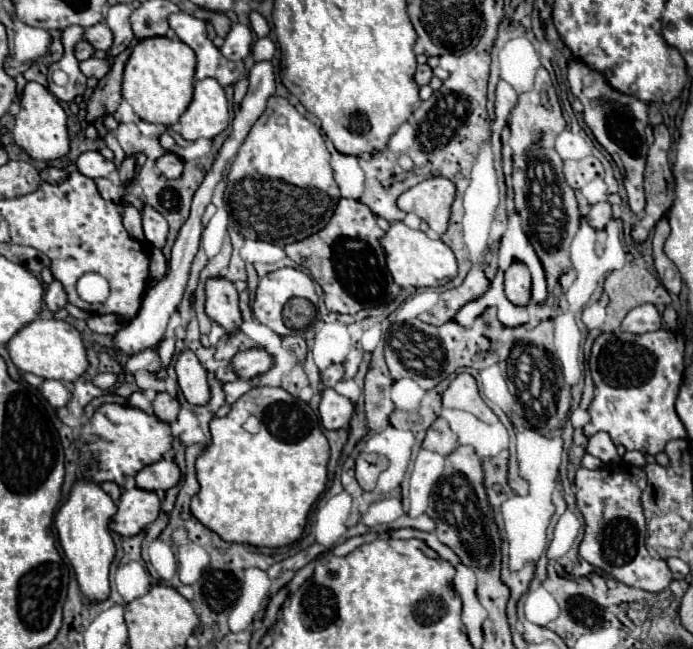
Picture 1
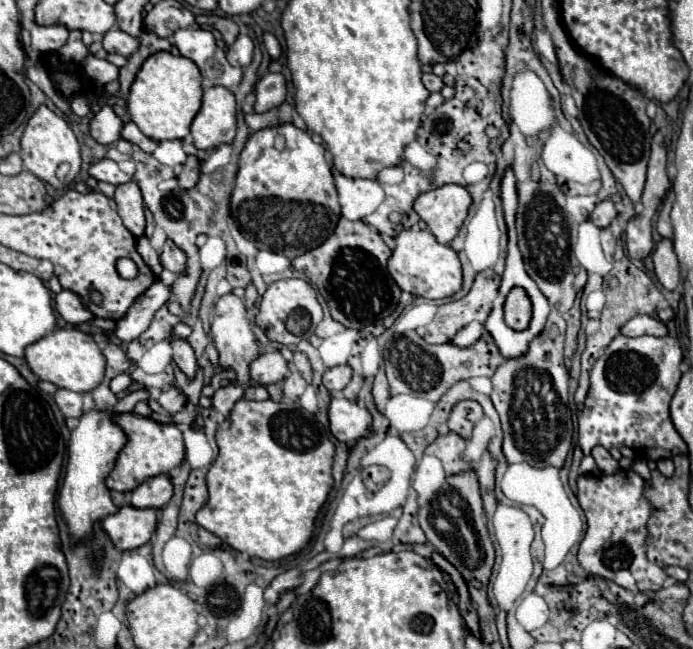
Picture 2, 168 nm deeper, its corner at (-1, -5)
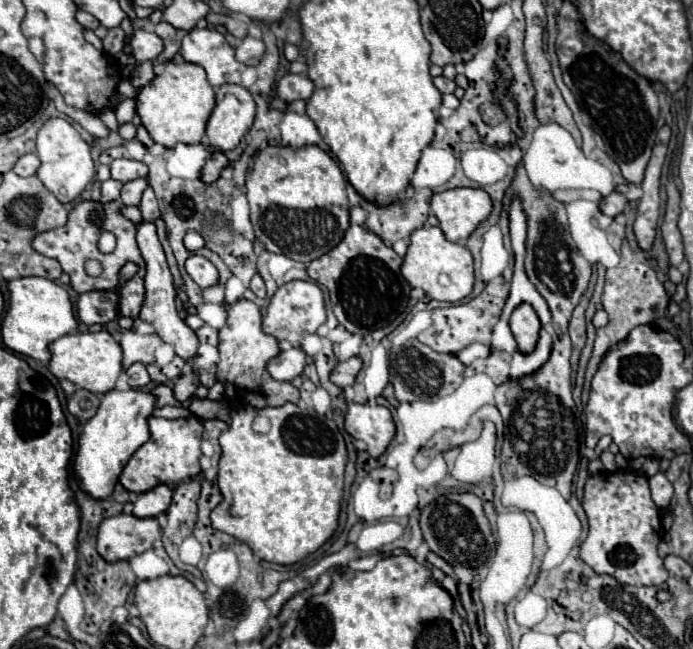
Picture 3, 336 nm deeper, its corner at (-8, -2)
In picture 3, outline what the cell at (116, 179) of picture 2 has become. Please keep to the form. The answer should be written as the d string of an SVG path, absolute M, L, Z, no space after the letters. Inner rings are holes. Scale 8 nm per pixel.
M121 158L111 164L111 178L119 180L119 182L129 182L129 180L135 180L141 176L147 176L147 166L143 162Z

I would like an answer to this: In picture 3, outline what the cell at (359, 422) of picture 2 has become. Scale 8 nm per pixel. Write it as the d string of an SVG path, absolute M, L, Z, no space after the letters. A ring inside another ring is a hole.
M349 404L345 416L345 430L367 444L367 452L373 458L379 458L389 442L395 438L395 422L391 412L379 404Z

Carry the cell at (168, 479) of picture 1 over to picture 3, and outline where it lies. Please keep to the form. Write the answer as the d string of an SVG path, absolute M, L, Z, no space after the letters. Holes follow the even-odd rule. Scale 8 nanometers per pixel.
M159 484L153 490L139 494L137 502L133 504L135 506L133 514L137 518L155 518L157 514L165 512L169 508L169 504L171 504L171 490L169 490L169 486Z

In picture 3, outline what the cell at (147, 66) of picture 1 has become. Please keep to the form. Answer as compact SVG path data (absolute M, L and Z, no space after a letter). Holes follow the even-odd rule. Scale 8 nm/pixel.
M167 62L163 74L155 76L155 80L143 86L135 98L137 114L151 134L151 138L165 146L175 148L181 144L201 144L207 128L207 120L215 108L215 92L207 82L205 70L197 64L173 64Z

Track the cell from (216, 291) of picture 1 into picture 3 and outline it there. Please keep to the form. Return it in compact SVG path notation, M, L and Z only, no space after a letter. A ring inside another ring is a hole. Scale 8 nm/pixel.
M237 300L229 306L229 316L225 326L219 330L219 366L217 380L225 386L225 394L249 394L265 396L267 406L283 406L285 402L299 402L299 390L291 382L277 382L267 372L267 362L279 354L279 342L261 330L261 312L255 302Z

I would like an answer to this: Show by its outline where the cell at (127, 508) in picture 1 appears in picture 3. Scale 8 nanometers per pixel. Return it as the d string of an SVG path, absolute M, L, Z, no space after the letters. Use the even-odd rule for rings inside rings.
M117 514L105 518L97 536L97 552L107 562L129 560L139 552L153 548L161 538L161 528L155 518L135 518L133 514Z

